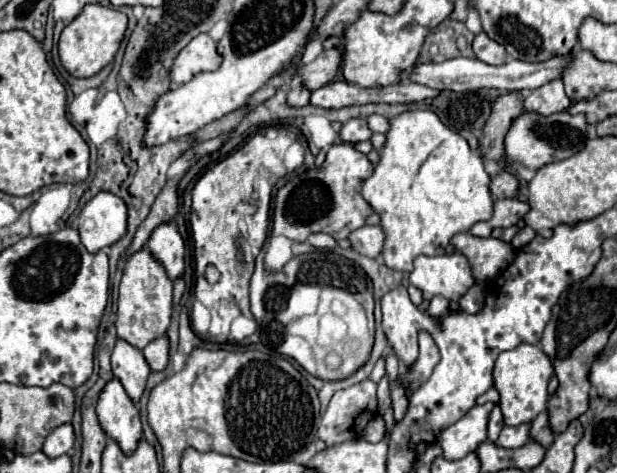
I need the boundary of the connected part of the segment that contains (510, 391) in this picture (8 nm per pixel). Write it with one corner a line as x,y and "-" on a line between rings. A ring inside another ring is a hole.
519,345
515,349
503,351
497,357
495,371
493,371
493,381
495,389
499,391
499,407
503,411
503,421
505,425
523,425
531,423
541,411
545,411
549,393
547,393
547,383
549,377
553,375
553,365
549,357
537,347
537,345

